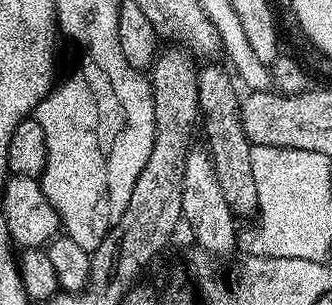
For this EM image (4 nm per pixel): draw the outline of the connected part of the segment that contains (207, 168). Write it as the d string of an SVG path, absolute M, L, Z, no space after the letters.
M193 148L189 150L186 156L186 168L182 176L182 219L185 227L189 226L192 229L192 234L196 237L196 242L201 246L205 255L211 256L217 260L228 258L236 250L236 242L238 246L238 234L236 238L236 222L237 215L232 213L230 204L226 204L225 198L222 196L222 188L218 184L218 176L214 176L214 164L212 156L204 148Z

